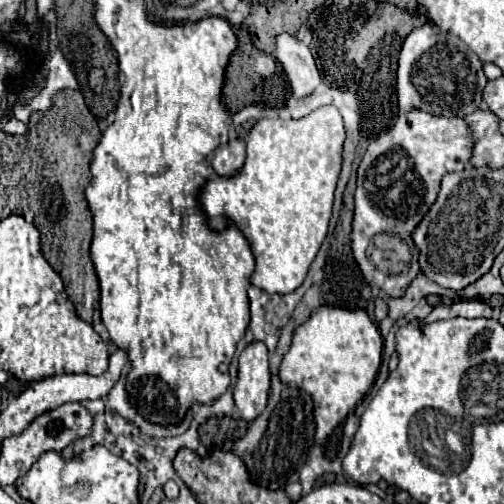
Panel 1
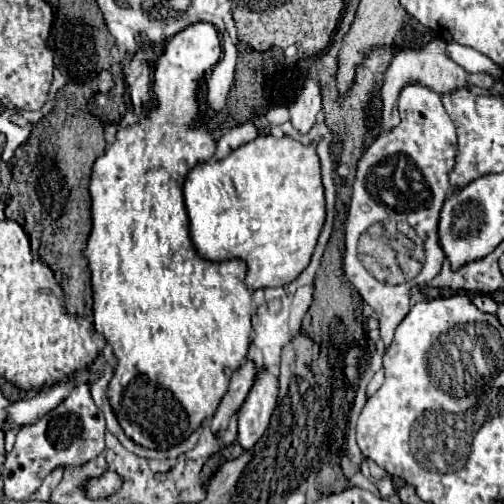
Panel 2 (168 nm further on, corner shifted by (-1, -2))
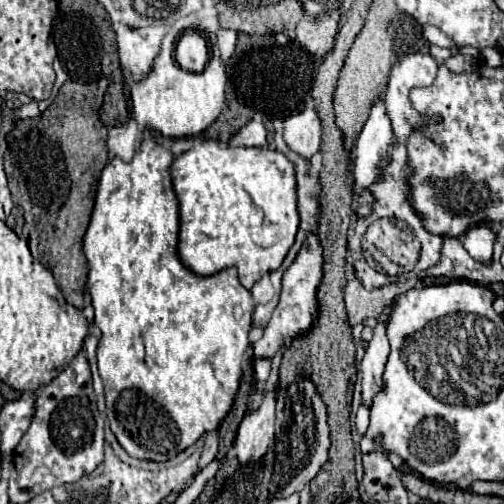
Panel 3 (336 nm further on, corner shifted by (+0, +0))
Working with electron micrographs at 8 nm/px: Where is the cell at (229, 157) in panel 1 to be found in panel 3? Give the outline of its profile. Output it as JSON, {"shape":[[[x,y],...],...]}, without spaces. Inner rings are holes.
{"shape":[[[260,118],[250,120],[244,128],[240,128],[230,140],[230,146],[264,146],[266,144],[266,130]]]}

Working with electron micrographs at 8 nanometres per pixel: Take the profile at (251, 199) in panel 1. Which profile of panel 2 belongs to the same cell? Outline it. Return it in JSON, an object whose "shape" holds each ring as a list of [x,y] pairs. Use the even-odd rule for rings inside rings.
{"shape":[[[259,136],[233,150],[223,160],[199,162],[185,178],[183,196],[189,214],[189,234],[197,254],[209,262],[241,258],[247,264],[245,286],[249,290],[275,288],[293,282],[309,264],[325,222],[325,196],[315,146],[303,146],[287,136]]]}

